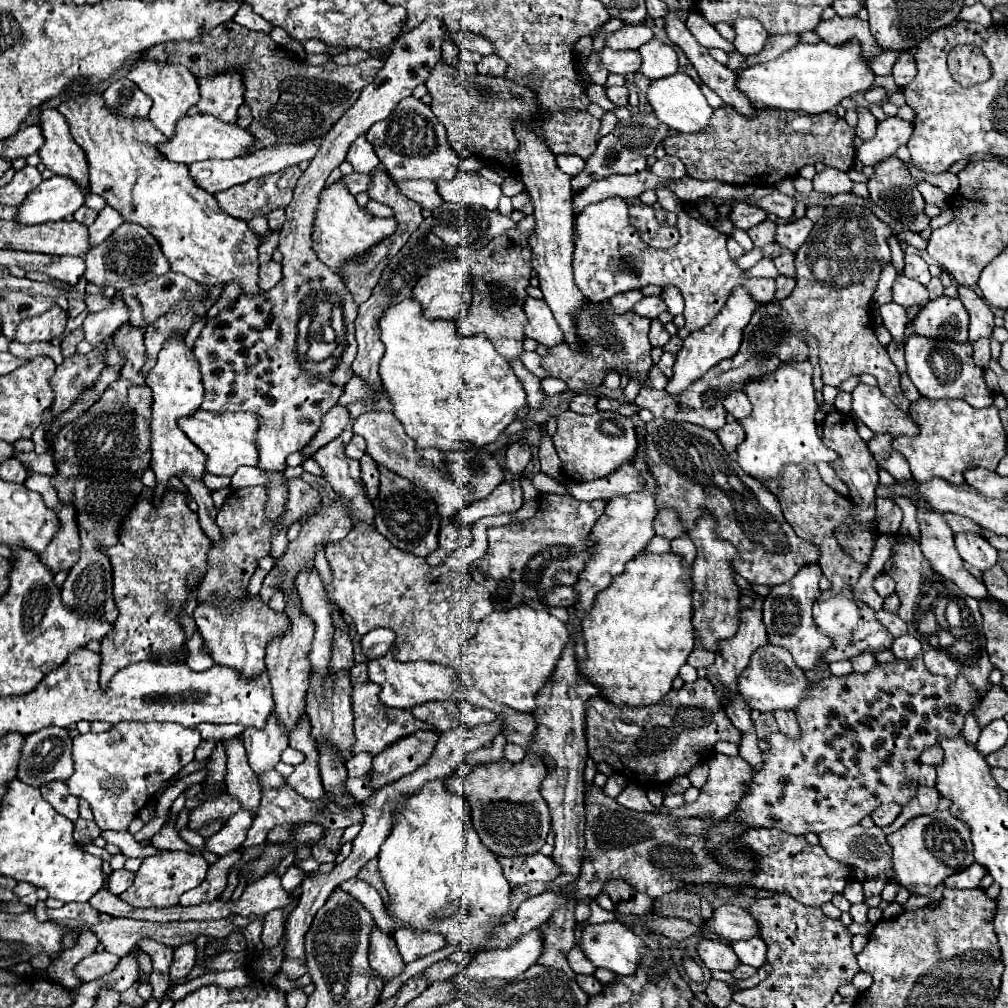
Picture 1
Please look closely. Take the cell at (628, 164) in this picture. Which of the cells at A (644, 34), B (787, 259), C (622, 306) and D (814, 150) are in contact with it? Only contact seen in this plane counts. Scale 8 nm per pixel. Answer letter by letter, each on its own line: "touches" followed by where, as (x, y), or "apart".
A: apart
B: apart
C: apart
D: touches (665, 137)

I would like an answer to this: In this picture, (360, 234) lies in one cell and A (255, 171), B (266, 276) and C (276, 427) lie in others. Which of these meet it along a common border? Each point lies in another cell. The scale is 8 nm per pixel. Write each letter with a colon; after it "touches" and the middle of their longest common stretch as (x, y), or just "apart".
A: apart
B: apart
C: touches (311, 237)

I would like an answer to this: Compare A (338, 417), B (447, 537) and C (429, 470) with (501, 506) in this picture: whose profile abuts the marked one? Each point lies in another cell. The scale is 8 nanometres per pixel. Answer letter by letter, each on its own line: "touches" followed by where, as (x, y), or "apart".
A: apart
B: touches (461, 523)
C: touches (478, 500)

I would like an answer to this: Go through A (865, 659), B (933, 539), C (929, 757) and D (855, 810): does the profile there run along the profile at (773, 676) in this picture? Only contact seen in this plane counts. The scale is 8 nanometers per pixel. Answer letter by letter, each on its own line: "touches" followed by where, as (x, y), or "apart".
A: apart
B: apart
C: apart
D: touches (802, 696)

